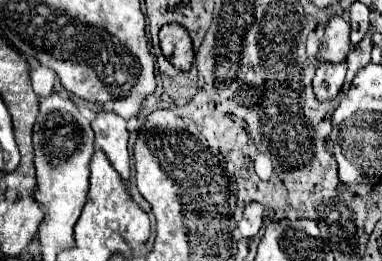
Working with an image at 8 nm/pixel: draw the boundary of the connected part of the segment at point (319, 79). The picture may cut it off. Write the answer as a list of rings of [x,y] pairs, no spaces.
[[[322,61],[318,65],[316,77],[314,77],[314,93],[318,101],[330,101],[340,93],[346,77],[346,69],[348,69],[346,61],[340,61],[340,63]]]

